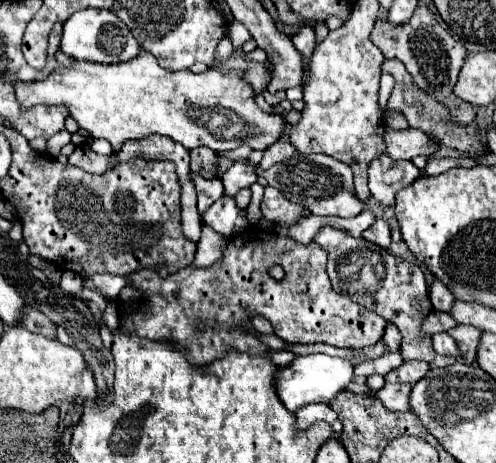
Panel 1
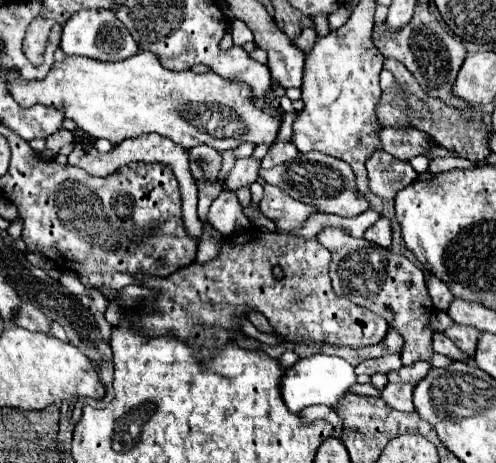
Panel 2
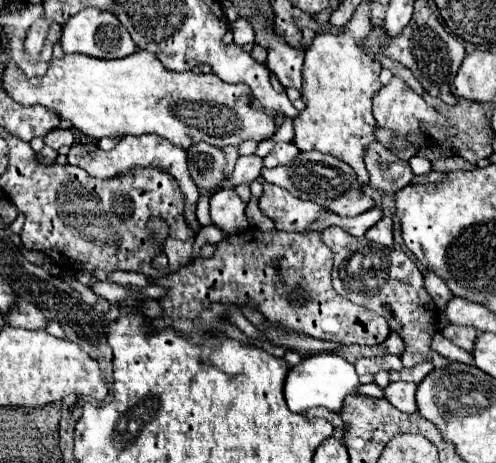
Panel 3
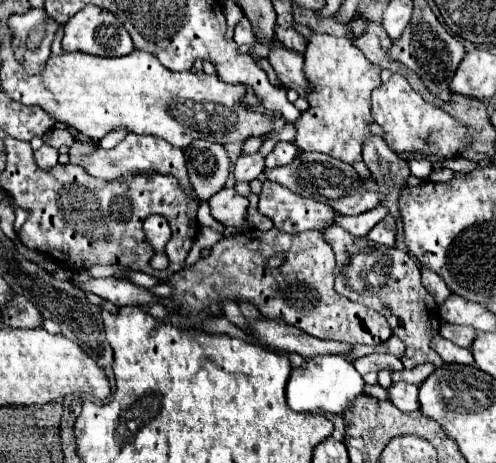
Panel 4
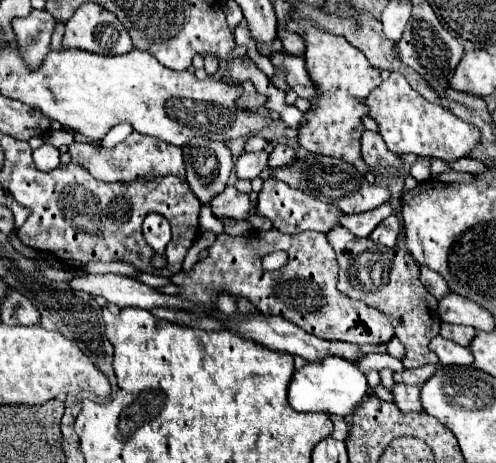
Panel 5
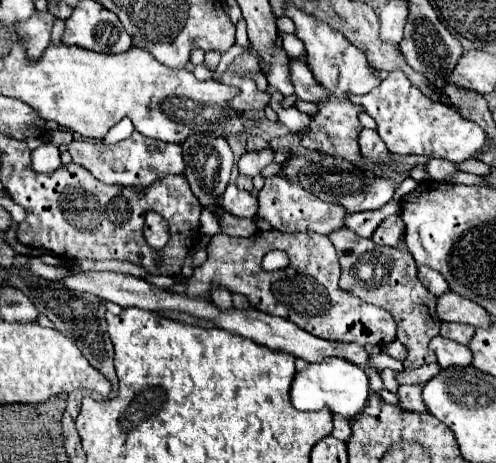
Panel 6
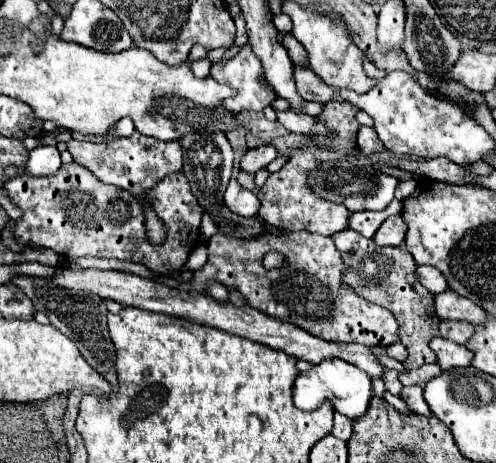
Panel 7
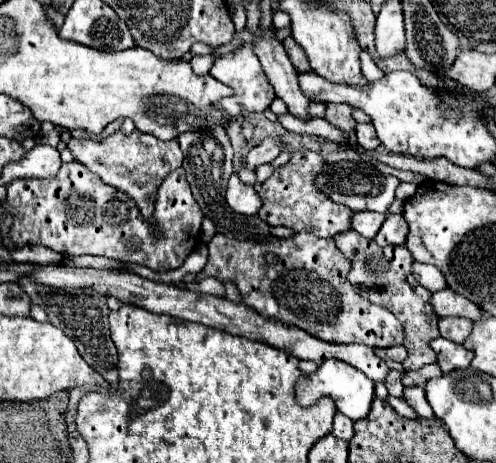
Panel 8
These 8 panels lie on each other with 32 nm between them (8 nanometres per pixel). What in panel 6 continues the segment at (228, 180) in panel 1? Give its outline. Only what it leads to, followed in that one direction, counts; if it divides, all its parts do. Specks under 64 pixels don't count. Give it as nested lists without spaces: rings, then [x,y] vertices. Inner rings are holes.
[[[264,148],[264,150],[258,150],[258,152],[246,152],[238,160],[238,172],[246,174],[246,176],[256,176],[272,160],[274,160],[274,150],[272,148]]]

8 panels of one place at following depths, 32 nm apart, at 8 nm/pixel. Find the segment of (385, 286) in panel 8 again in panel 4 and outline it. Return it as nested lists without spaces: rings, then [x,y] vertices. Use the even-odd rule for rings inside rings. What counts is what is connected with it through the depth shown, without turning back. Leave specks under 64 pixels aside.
[[[340,226],[328,228],[324,238],[336,254],[336,292],[354,302],[362,302],[364,306],[374,308],[388,318],[394,334],[406,344],[406,354],[402,356],[404,368],[416,368],[416,364],[420,366],[424,362],[442,366],[440,356],[430,350],[430,340],[438,334],[440,328],[438,304],[422,286],[420,268],[412,256],[400,248],[378,246],[368,238],[356,238]]]

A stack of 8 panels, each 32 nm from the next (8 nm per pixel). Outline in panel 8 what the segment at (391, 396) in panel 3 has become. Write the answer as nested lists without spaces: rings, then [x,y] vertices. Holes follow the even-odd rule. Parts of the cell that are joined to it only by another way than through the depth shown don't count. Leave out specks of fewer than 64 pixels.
[[[420,386],[404,388],[404,400],[418,412],[420,418],[434,418],[434,412],[426,400],[426,392]]]

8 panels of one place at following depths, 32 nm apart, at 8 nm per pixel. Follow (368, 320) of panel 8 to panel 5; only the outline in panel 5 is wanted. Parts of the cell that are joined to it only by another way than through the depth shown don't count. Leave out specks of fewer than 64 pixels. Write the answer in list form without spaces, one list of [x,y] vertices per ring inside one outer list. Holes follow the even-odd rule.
[[[276,228],[268,232],[254,232],[256,236],[228,236],[218,234],[208,248],[208,256],[194,264],[190,274],[176,274],[172,282],[182,288],[180,296],[204,304],[204,308],[216,308],[216,294],[228,292],[232,296],[248,298],[260,312],[282,316],[302,330],[324,338],[352,344],[386,344],[394,338],[394,326],[390,318],[362,300],[354,300],[336,288],[338,262],[326,234],[298,232],[284,234]],[[272,250],[284,250],[288,264],[280,270],[266,272],[262,258]]]

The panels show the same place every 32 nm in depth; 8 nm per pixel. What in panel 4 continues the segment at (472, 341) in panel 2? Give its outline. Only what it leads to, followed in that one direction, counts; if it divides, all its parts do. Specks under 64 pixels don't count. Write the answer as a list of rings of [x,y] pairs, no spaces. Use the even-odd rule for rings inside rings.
[[[442,324],[440,326],[440,336],[452,340],[458,346],[470,348],[472,340],[476,338],[476,330],[470,326],[456,326],[456,324]]]

